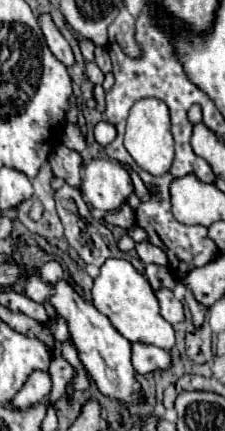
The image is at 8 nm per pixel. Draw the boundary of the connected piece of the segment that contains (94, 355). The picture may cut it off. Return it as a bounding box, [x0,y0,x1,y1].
[25,272,141,404]

